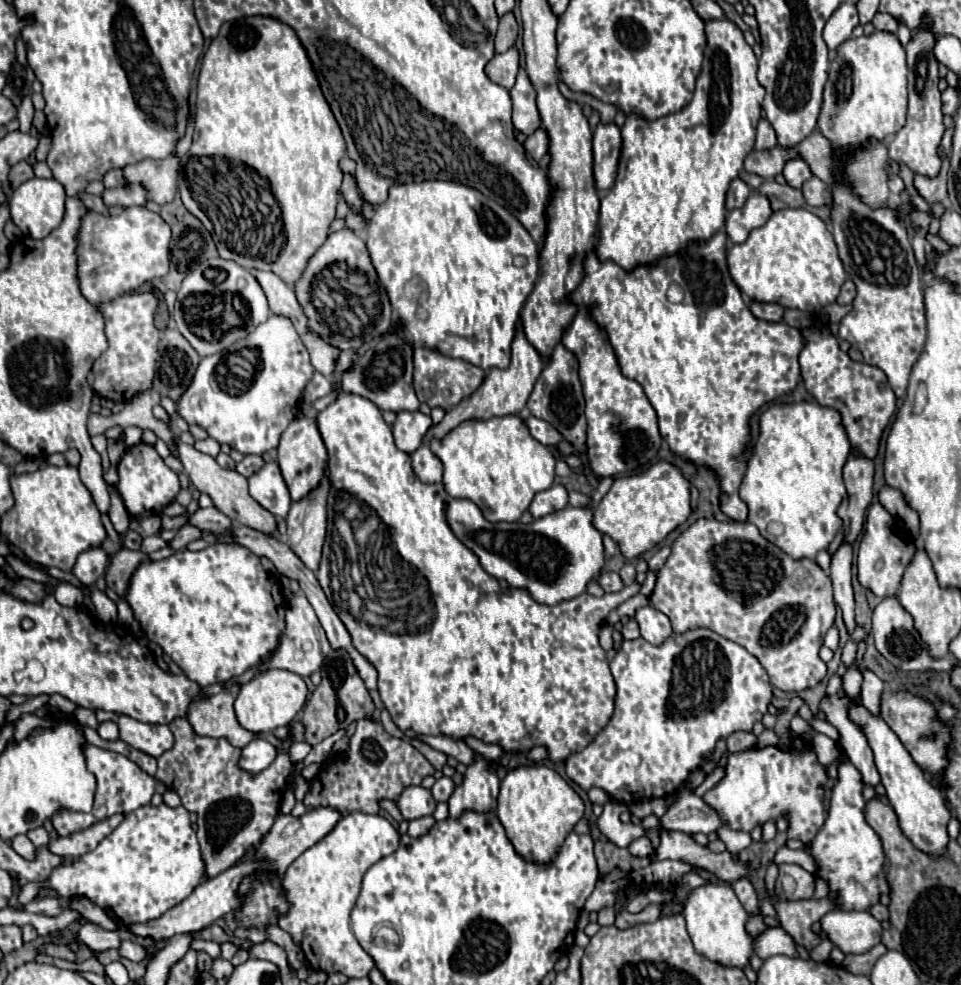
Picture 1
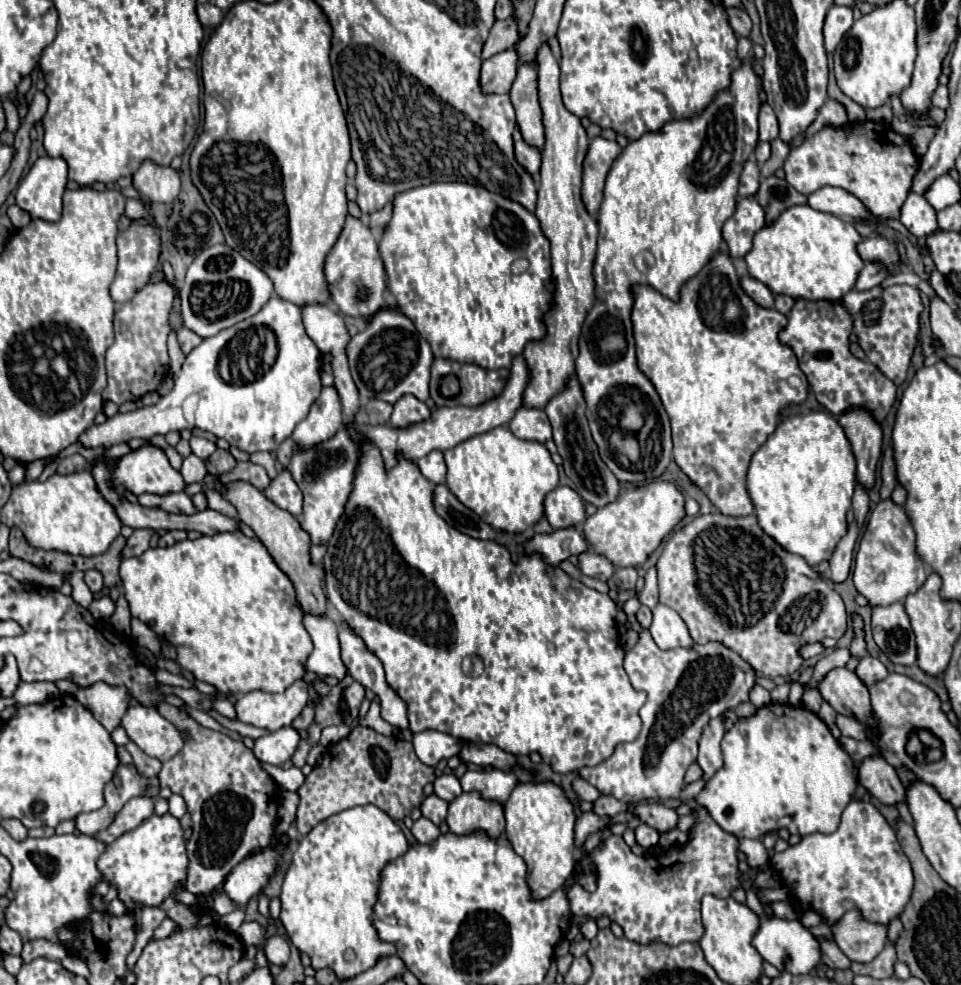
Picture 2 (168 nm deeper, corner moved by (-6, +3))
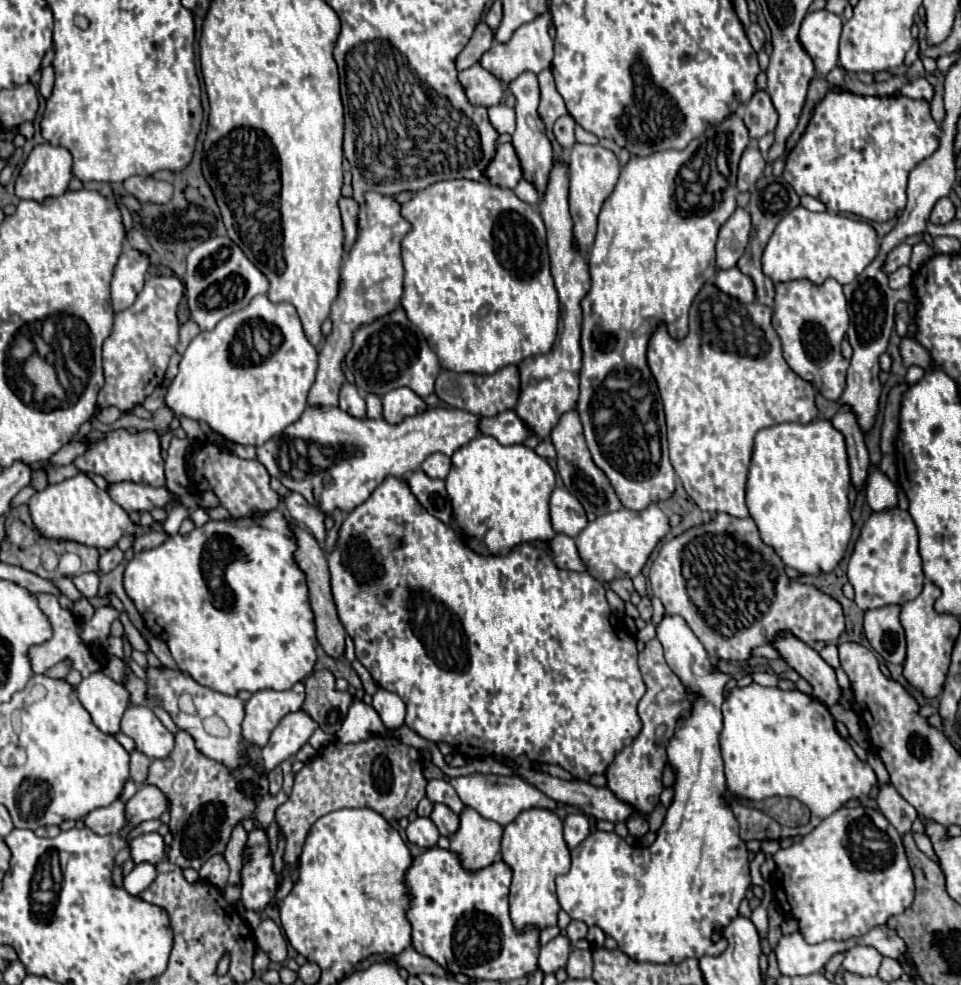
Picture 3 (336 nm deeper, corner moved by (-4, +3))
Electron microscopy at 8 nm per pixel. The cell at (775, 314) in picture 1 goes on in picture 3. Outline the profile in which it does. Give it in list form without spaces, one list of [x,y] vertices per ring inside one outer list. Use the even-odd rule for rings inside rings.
[[[738,267],[720,271],[720,273],[718,273],[718,279],[716,279],[716,285],[718,285],[724,293],[740,299],[742,303],[752,303],[752,301],[756,301],[754,281],[752,281],[748,275],[744,275]]]

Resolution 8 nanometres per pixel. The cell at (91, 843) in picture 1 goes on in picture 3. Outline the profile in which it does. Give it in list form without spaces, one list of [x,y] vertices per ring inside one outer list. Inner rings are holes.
[[[144,785],[136,791],[136,795],[126,803],[126,827],[122,833],[130,833],[140,823],[158,819],[166,809],[166,795],[160,789],[154,789],[154,785]]]

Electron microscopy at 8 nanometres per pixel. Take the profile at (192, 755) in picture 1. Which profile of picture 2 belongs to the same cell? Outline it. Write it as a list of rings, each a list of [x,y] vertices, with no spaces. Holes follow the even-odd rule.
[[[162,703],[158,705],[162,717],[166,717],[180,733],[186,733],[184,747],[170,761],[162,763],[158,773],[160,785],[170,787],[172,793],[184,797],[190,819],[192,819],[192,835],[188,837],[188,881],[186,891],[196,895],[208,895],[222,879],[228,875],[254,847],[268,847],[272,839],[272,829],[276,823],[276,811],[280,803],[280,795],[276,791],[274,779],[261,767],[260,762],[242,741],[234,741],[220,731],[212,731],[196,723],[186,711],[180,707]]]

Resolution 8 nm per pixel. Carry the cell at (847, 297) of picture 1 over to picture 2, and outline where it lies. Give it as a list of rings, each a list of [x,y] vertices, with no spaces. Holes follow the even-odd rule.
[[[866,265],[856,281],[856,289],[858,291],[866,291],[872,289],[876,285],[880,285],[884,279],[888,277],[888,273],[884,273],[884,269],[880,269],[880,265]]]

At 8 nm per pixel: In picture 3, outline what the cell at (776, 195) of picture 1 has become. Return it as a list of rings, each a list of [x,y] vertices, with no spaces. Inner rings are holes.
[[[762,175],[756,181],[754,189],[750,189],[750,193],[752,193],[752,197],[750,197],[750,203],[748,203],[748,211],[752,213],[752,233],[750,233],[750,243],[746,247],[746,253],[738,261],[738,269],[754,279],[756,293],[758,293],[758,303],[774,307],[774,295],[776,295],[774,283],[762,273],[762,269],[760,269],[760,257],[762,257],[762,249],[766,247],[766,241],[774,233],[774,227],[778,225],[778,221],[786,213],[790,213],[794,207],[800,205],[800,197],[796,195],[796,191],[782,177],[772,177],[772,175]]]

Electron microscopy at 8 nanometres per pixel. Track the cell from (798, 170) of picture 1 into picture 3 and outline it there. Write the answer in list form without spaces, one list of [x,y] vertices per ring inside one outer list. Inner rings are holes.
[[[828,93],[814,109],[814,115],[806,127],[806,133],[800,137],[798,145],[790,151],[788,159],[786,159],[786,167],[782,177],[792,185],[792,189],[798,195],[812,195],[816,199],[820,199],[822,203],[826,203],[828,211],[832,213],[854,213],[860,215],[868,221],[876,221],[876,223],[884,223],[890,219],[896,219],[900,211],[904,211],[906,207],[906,181],[908,181],[908,173],[926,157],[930,157],[936,149],[938,149],[938,141],[940,141],[940,127],[934,123],[934,119],[930,117],[930,105],[926,101],[910,101],[908,97],[888,97],[888,99],[880,99],[880,97],[858,97],[852,93]]]

